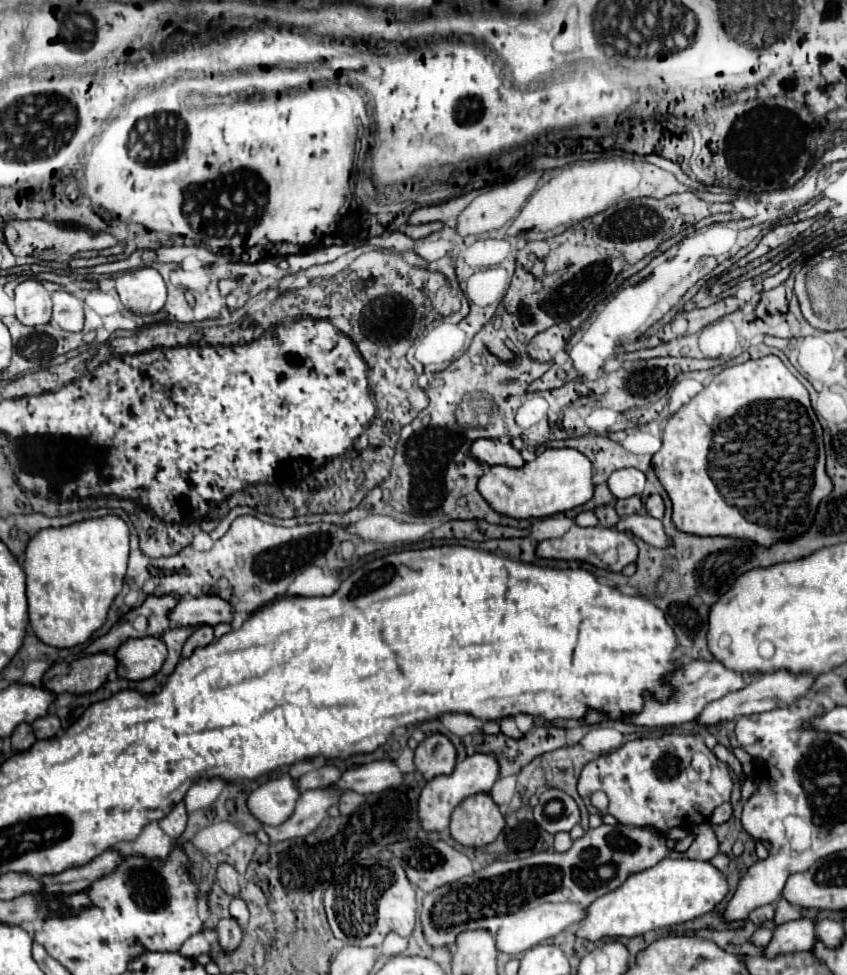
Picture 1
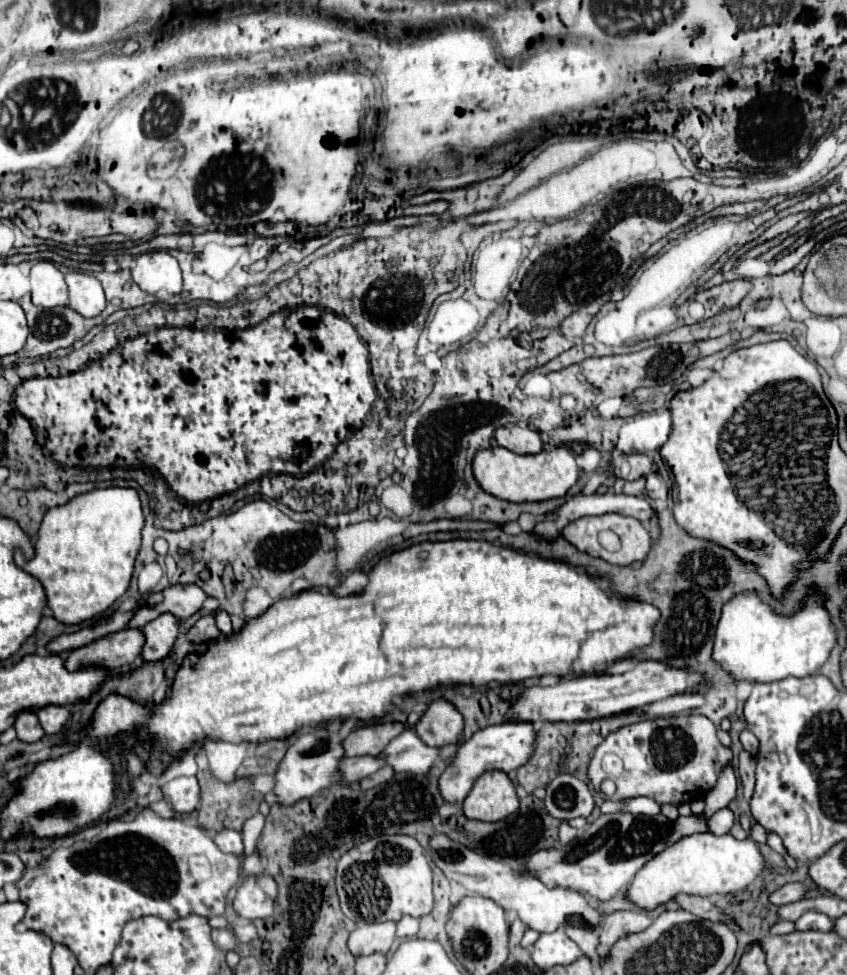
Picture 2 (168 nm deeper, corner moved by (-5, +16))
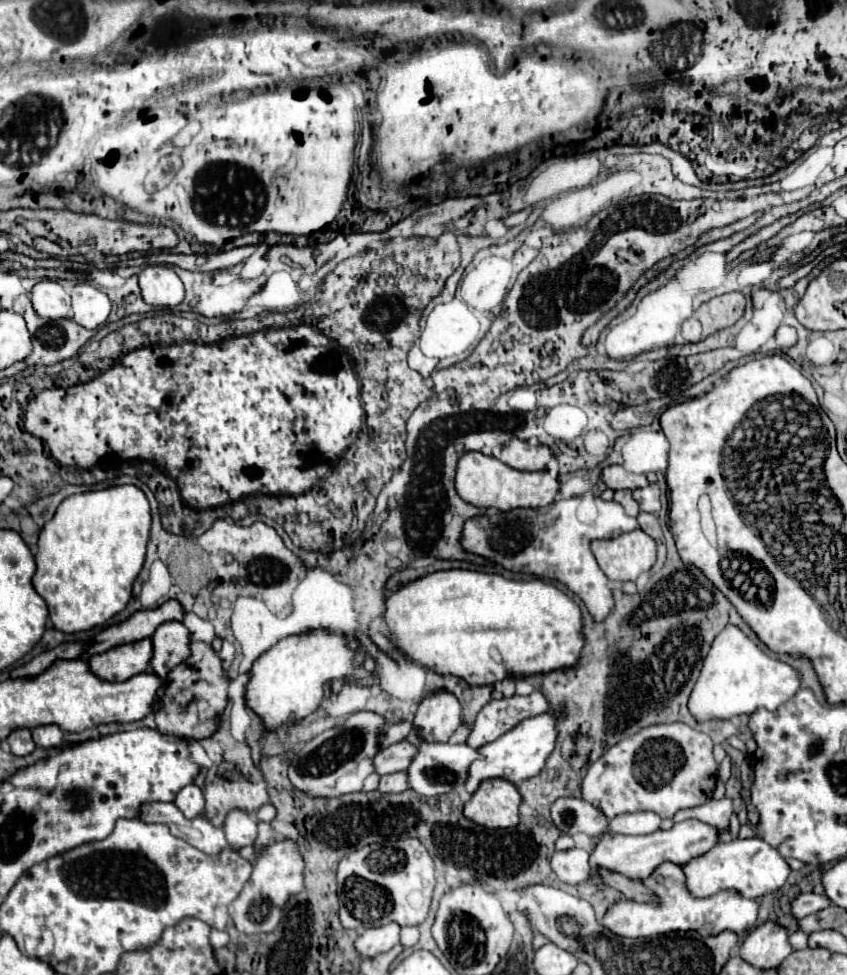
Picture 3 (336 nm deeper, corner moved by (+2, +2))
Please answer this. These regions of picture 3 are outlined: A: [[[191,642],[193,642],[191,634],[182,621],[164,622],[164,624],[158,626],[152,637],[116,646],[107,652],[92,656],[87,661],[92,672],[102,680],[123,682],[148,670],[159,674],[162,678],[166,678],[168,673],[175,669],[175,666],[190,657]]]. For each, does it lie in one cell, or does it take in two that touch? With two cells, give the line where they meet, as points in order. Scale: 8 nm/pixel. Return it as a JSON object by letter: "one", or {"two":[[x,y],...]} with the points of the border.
{"A":{"two":[[151,637],[152,655],[149,661],[150,669]]}}

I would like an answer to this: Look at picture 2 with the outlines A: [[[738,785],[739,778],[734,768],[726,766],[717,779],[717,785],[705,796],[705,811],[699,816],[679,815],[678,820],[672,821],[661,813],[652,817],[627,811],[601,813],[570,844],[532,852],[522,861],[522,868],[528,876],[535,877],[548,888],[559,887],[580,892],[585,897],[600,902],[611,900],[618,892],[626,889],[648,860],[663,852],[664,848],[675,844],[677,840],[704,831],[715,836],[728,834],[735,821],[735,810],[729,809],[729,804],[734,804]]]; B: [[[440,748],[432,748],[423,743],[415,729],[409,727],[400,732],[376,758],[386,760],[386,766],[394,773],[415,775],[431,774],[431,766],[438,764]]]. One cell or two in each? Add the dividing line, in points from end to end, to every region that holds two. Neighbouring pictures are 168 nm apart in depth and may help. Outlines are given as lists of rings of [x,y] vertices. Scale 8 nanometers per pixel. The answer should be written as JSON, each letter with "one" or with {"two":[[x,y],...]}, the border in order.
{"A":{"two":[[728,807],[715,811],[707,819],[708,830]]},"B":"one"}

